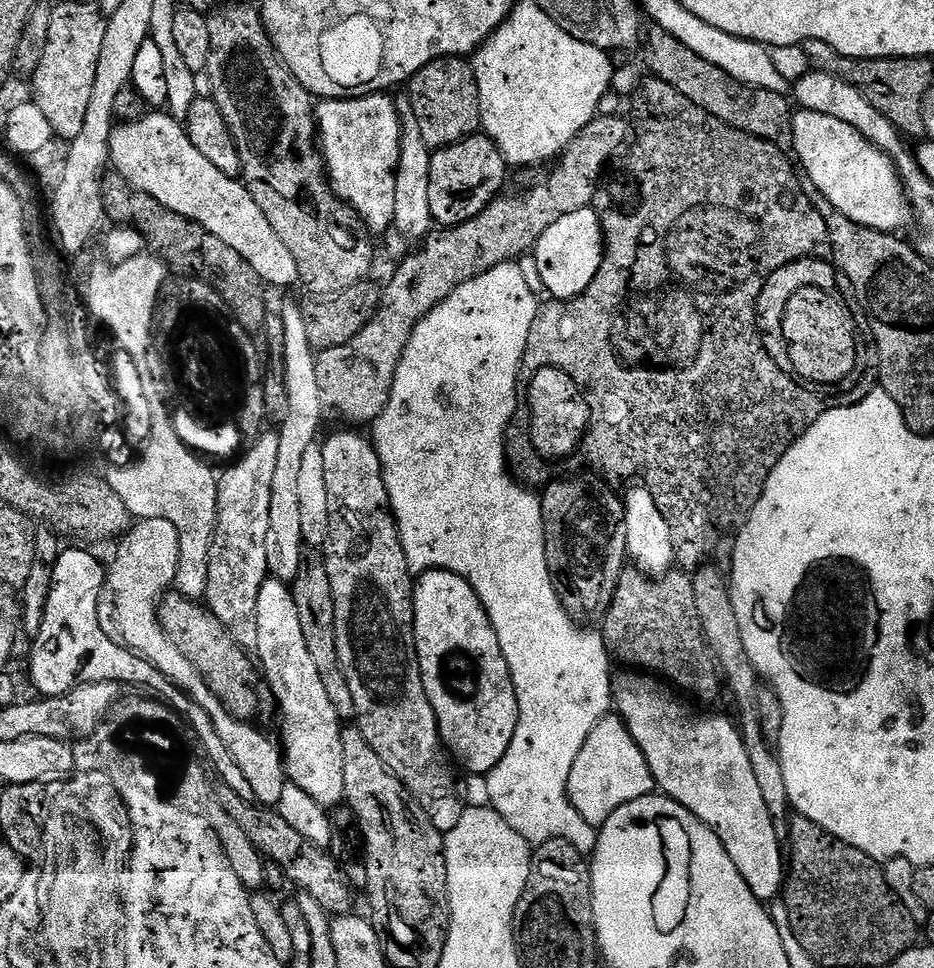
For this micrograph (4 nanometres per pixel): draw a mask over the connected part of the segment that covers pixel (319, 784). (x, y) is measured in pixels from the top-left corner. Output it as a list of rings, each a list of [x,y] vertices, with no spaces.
[[[269,578],[264,581],[262,590],[258,590],[258,610],[256,611],[256,642],[255,655],[258,657],[259,667],[266,677],[266,684],[272,687],[276,700],[280,703],[280,712],[284,715],[284,740],[282,751],[284,753],[284,767],[291,783],[296,784],[306,794],[319,804],[331,806],[344,800],[344,751],[342,750],[342,723],[336,713],[336,704],[320,677],[320,668],[308,649],[310,637],[302,626],[302,618],[298,614],[298,606],[292,597],[292,589],[281,580]]]

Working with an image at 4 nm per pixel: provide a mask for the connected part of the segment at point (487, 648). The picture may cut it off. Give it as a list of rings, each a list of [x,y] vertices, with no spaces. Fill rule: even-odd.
[[[444,568],[419,573],[412,593],[412,609],[420,677],[426,698],[430,698],[430,706],[436,715],[440,737],[461,765],[464,763],[472,772],[490,773],[510,750],[518,726],[518,698],[510,666],[506,666],[502,646],[498,646],[498,634],[494,634],[494,626],[470,582]]]

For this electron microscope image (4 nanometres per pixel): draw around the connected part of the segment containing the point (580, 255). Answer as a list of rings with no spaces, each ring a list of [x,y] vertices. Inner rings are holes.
[[[595,207],[574,210],[574,214],[558,218],[558,222],[554,222],[536,243],[534,255],[538,262],[538,274],[542,274],[544,291],[549,297],[573,300],[581,296],[586,286],[594,282],[604,260],[604,231],[600,229]]]

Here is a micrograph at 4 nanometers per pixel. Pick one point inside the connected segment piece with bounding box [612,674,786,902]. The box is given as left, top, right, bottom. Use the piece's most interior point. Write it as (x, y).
(699, 761)

